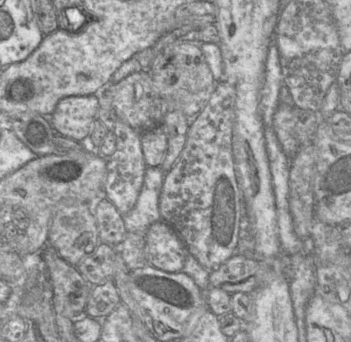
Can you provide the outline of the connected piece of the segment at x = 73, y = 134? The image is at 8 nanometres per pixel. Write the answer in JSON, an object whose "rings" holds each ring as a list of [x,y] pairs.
{"rings":[[[95,94],[64,97],[52,113],[52,127],[64,137],[88,142],[98,111],[99,100]]]}

